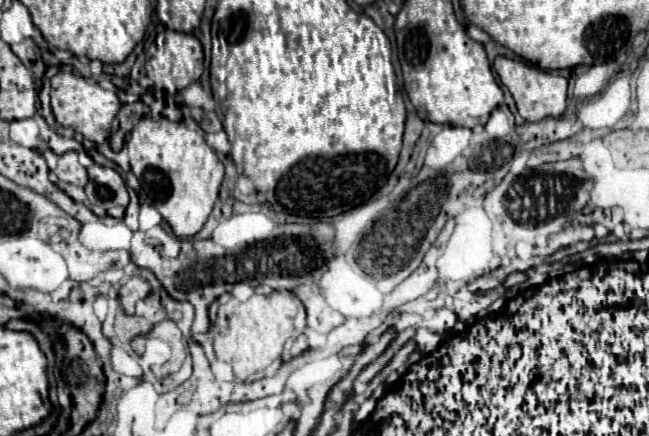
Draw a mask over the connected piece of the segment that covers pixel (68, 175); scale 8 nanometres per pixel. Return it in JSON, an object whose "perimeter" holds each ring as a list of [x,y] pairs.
{"perimeter":[[[76,152],[62,154],[60,160],[58,160],[58,166],[56,166],[54,174],[58,176],[58,180],[70,182],[70,184],[78,184],[78,186],[86,186],[86,182],[88,182],[86,168],[80,166]]]}

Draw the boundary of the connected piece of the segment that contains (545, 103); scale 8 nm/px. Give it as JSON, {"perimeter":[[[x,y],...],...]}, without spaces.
{"perimeter":[[[498,56],[494,60],[494,71],[500,76],[502,84],[510,90],[518,112],[524,120],[528,122],[538,122],[542,118],[560,118],[566,110],[566,90],[568,90],[568,80],[560,74],[550,74],[546,70],[540,70],[532,64],[520,62],[520,60],[512,60],[512,58],[504,58]]]}

